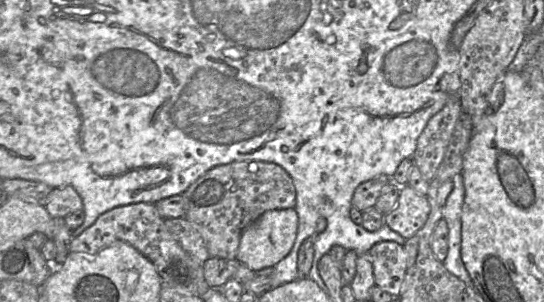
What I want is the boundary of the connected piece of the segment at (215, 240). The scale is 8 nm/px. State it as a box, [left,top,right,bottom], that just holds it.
[181,161,296,259]

